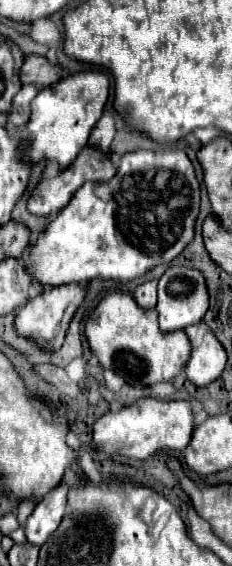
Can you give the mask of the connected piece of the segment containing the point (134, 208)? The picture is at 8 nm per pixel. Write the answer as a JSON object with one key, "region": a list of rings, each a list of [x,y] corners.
{"region":[[[136,150],[120,158],[118,172],[112,182],[88,182],[70,204],[62,208],[36,244],[24,252],[28,272],[44,286],[60,286],[74,282],[90,282],[92,278],[130,282],[158,264],[170,264],[194,238],[194,224],[200,212],[200,182],[192,160],[184,150]]]}

